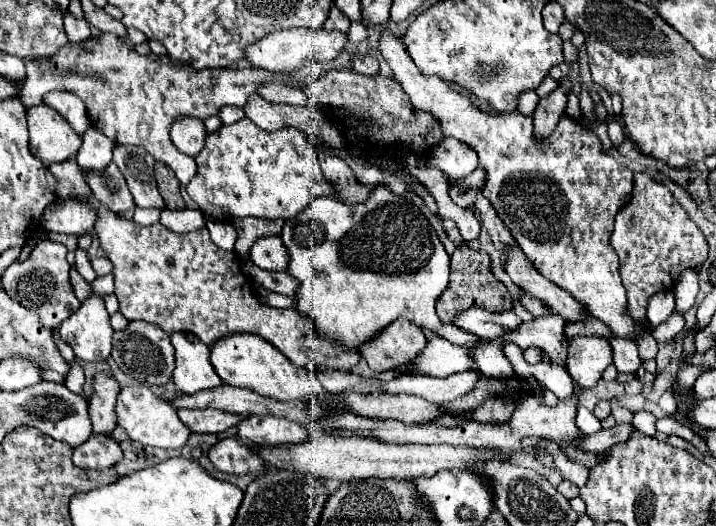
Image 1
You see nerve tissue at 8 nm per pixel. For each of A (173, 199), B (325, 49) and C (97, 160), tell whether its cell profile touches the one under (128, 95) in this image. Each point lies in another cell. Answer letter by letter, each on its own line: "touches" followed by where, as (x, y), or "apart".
A: touches (171, 169)
B: touches (267, 70)
C: touches (103, 133)

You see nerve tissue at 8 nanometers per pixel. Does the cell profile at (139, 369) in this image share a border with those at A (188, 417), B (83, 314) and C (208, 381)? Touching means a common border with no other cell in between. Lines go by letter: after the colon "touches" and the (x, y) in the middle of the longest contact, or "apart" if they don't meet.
A: apart
B: touches (111, 343)
C: touches (174, 356)

